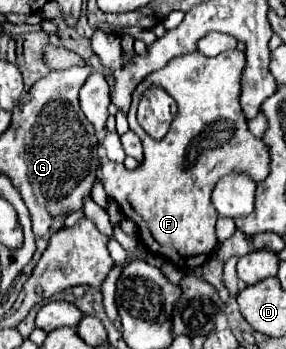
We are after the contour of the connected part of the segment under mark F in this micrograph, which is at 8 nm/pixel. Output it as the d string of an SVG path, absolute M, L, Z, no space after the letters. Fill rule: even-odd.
M237 49L219 53L217 57L205 57L205 55L199 55L199 51L193 51L193 53L171 59L167 67L147 75L147 79L143 79L143 83L139 83L139 87L133 91L133 103L129 109L129 127L143 141L145 157L133 171L127 171L123 163L111 161L101 167L101 173L103 173L101 183L107 195L115 199L123 215L137 225L139 239L145 245L147 253L163 257L183 271L201 267L219 245L215 230L217 211L211 203L211 191L215 183L231 171L245 171L255 181L263 181L269 173L269 151L261 139L257 139L255 135L247 131L247 119L243 111L239 109L239 87L241 87L239 81L241 81L243 67L245 67L245 53ZM151 85L165 87L165 91L171 93L171 97L177 101L177 107L179 107L173 127L169 129L163 141L151 139L139 127L137 117L135 117L141 93Z

